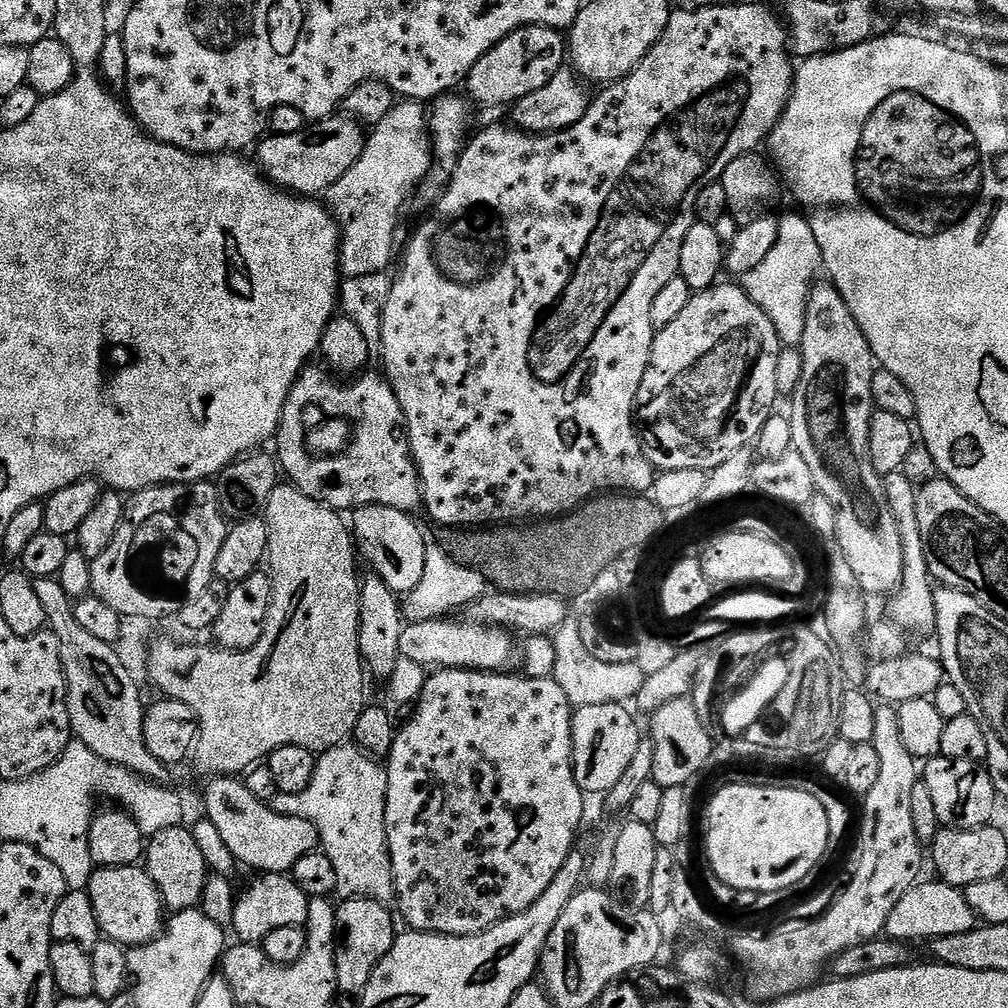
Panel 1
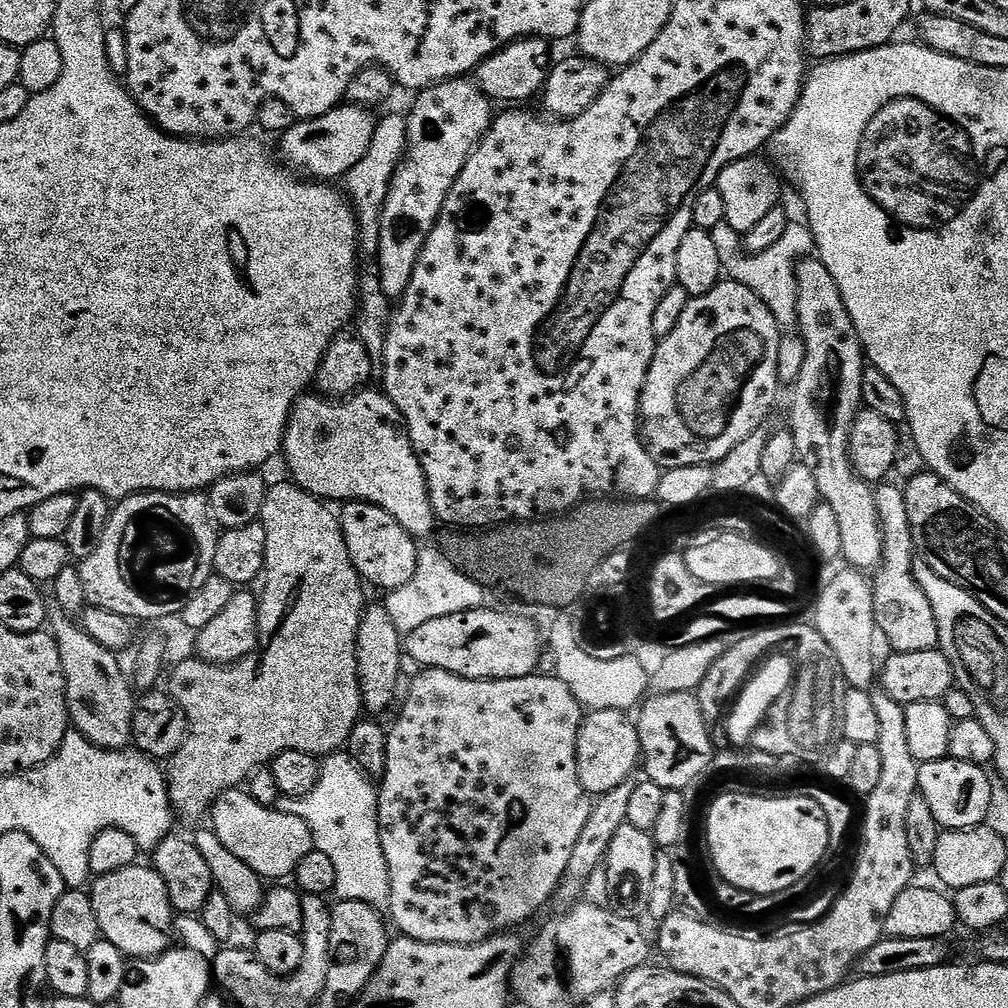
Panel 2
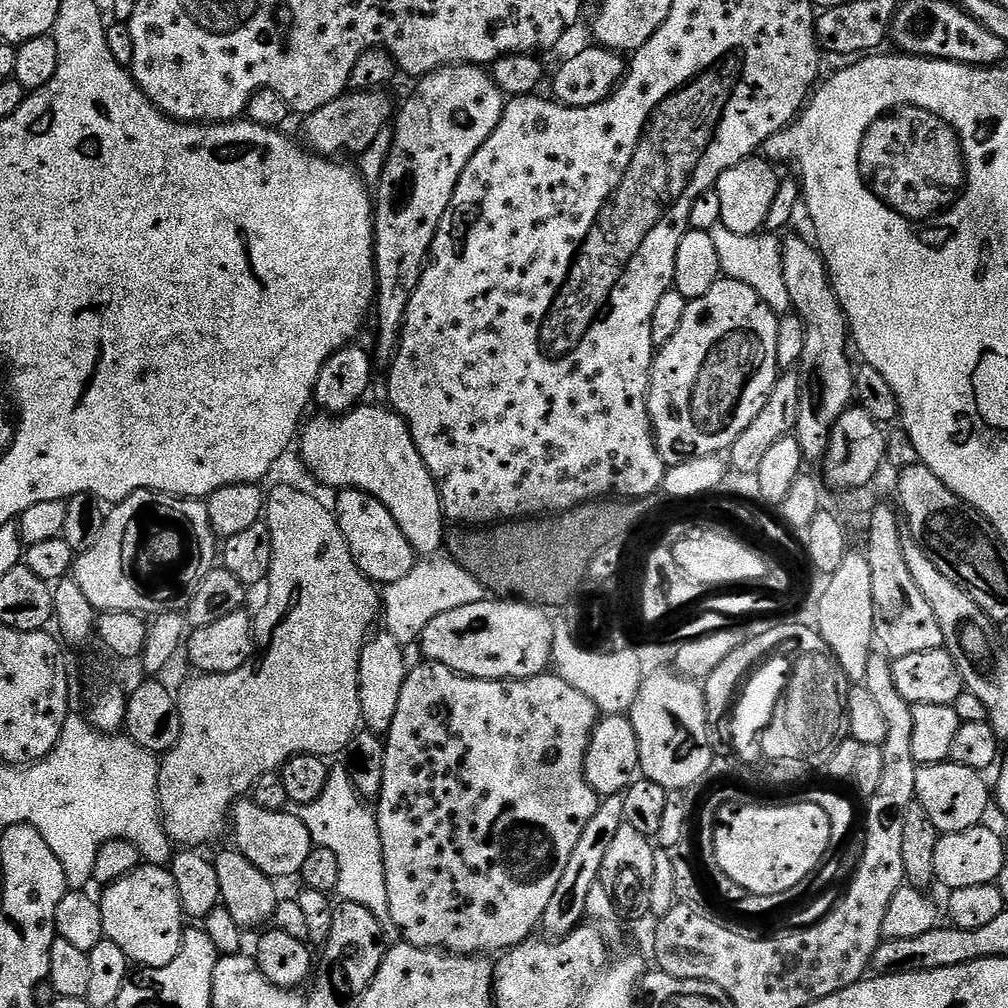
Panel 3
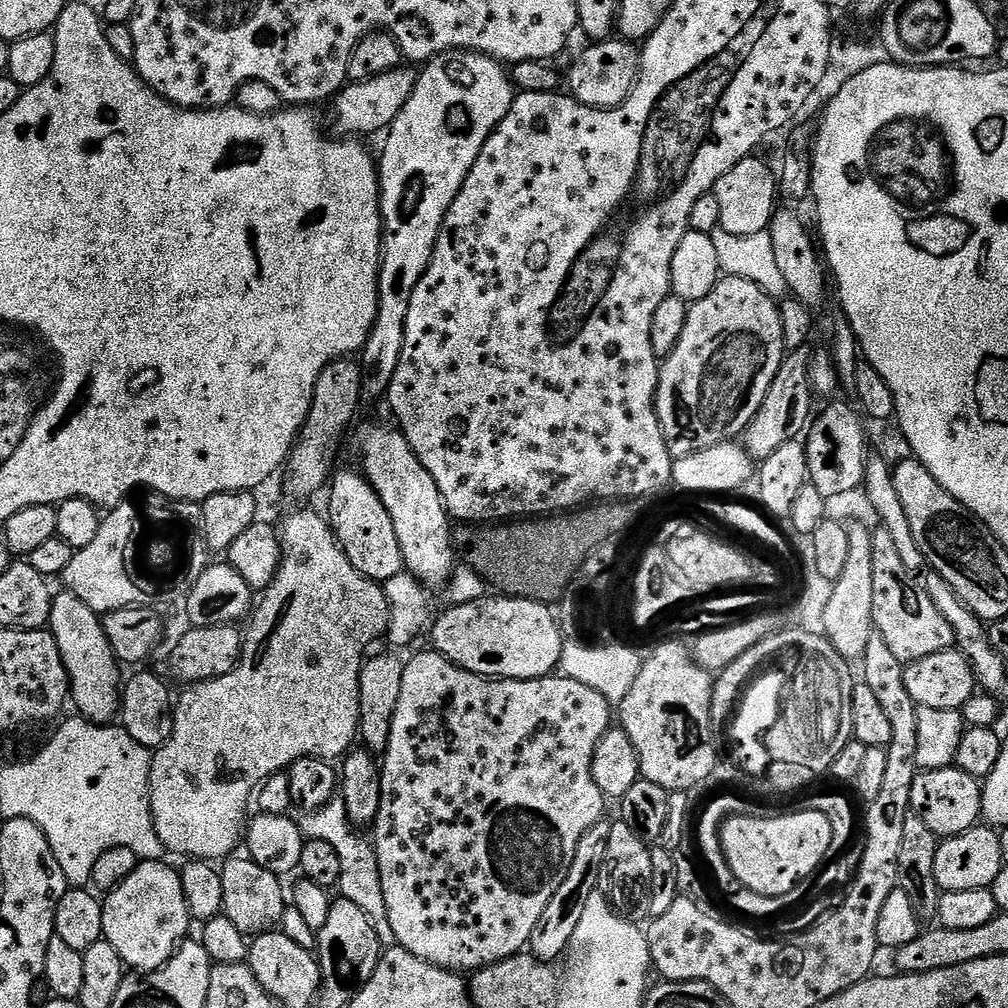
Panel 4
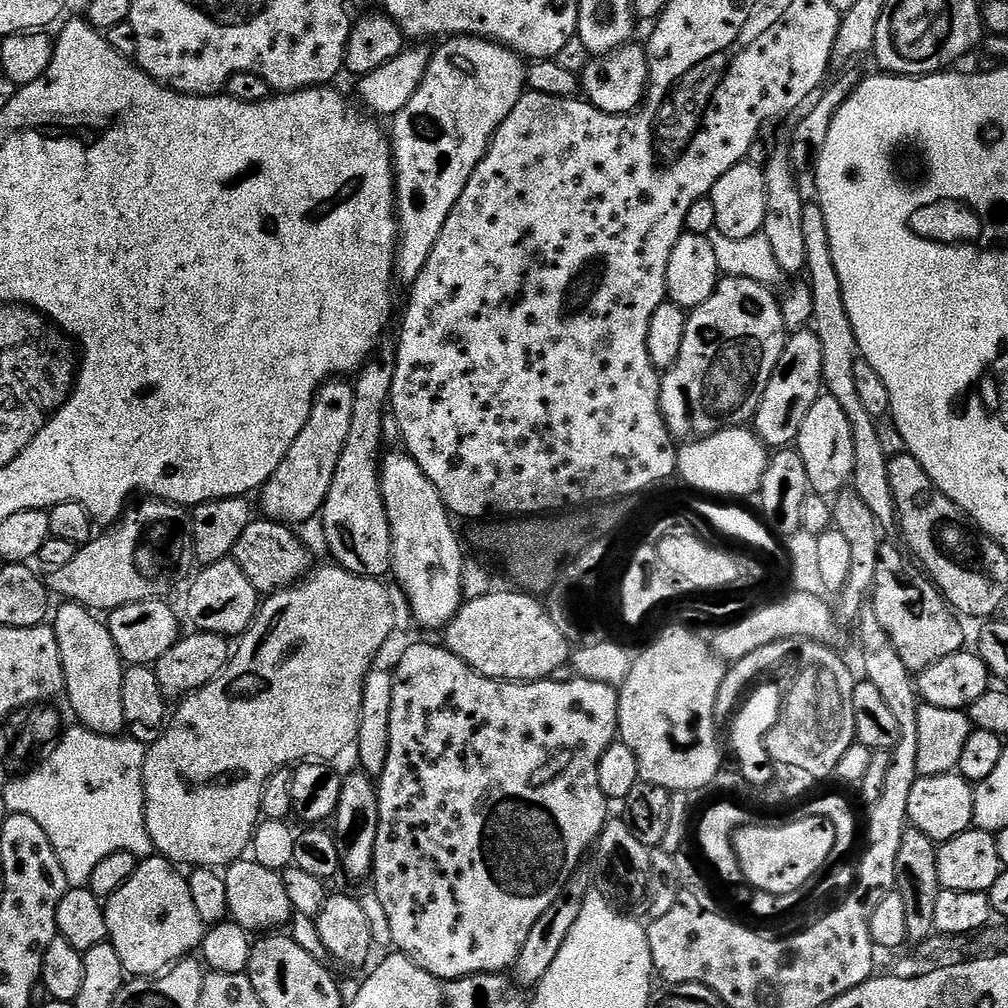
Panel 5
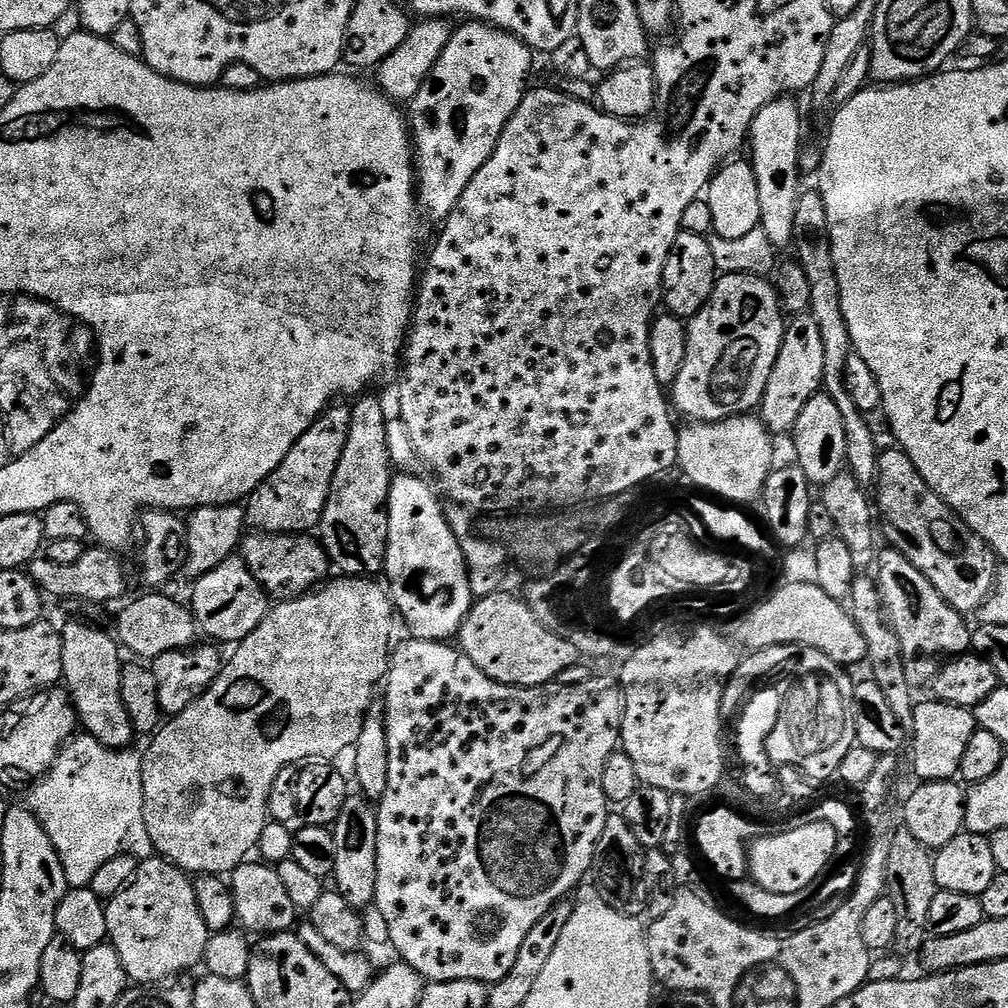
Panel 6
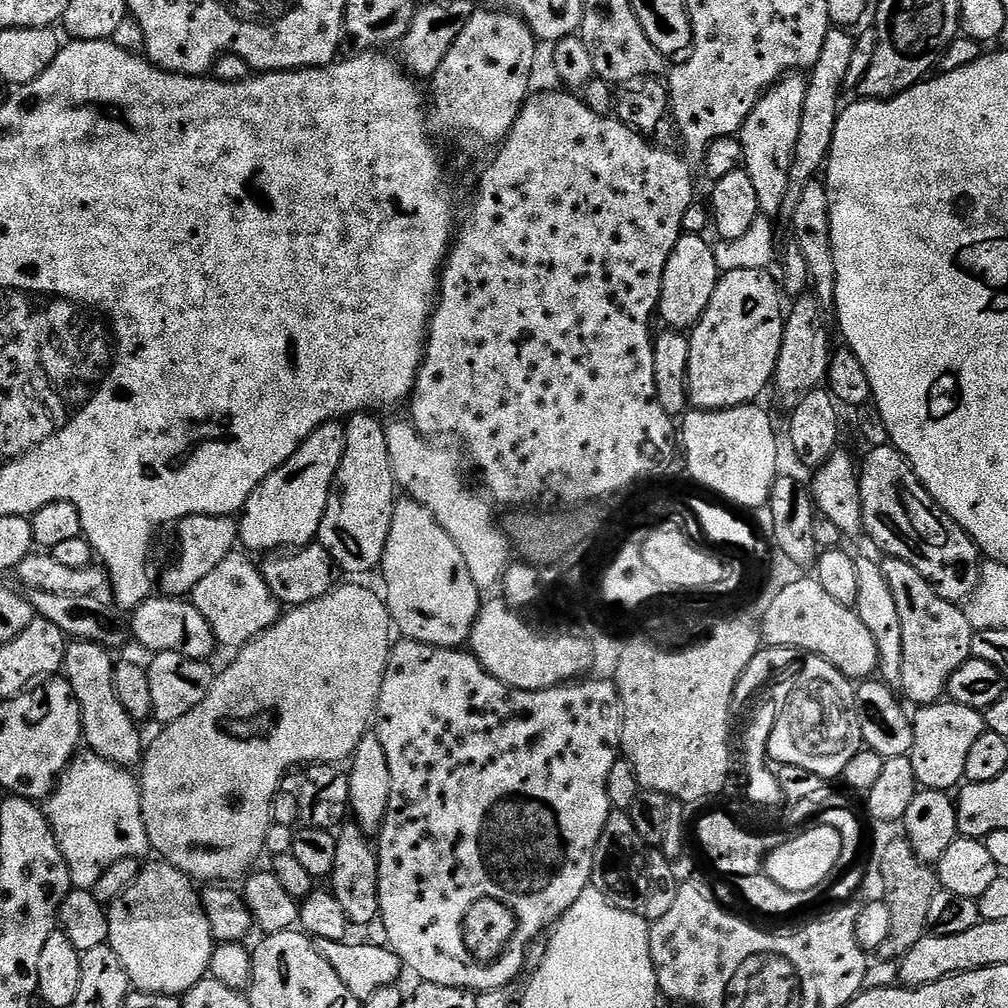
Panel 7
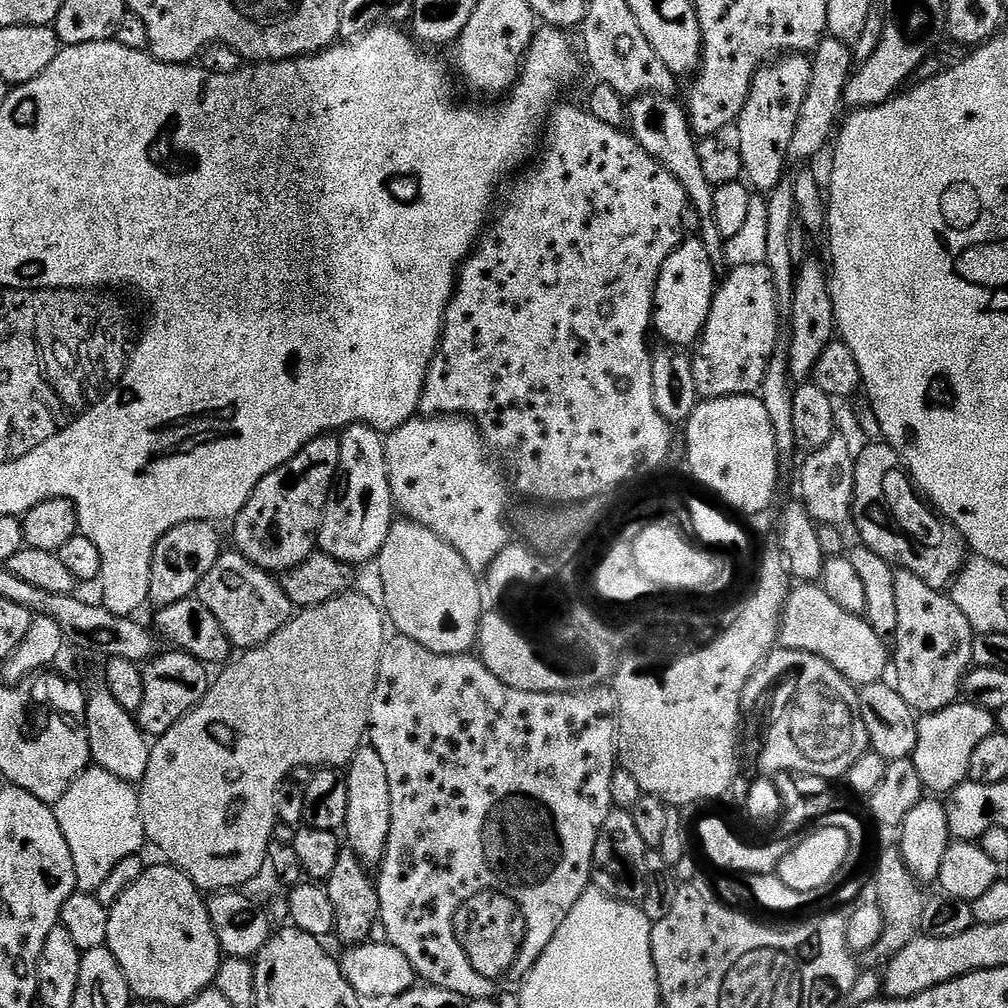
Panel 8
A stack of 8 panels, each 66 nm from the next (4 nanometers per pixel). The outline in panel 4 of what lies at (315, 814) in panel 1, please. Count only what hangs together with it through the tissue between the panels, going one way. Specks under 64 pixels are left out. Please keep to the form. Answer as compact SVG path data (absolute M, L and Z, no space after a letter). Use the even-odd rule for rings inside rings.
M333 798L328 804L313 812L298 808L291 813L291 817L294 826L298 826L305 840L317 840L334 846L338 854L338 862L342 862L342 874L338 885L339 895L362 909L362 914L366 914L374 934L378 934L380 945L395 945L394 930L390 930L390 914L386 914L386 898L382 898L382 878L378 874L376 849L369 841L367 844L360 837L363 835L350 822L343 800Z

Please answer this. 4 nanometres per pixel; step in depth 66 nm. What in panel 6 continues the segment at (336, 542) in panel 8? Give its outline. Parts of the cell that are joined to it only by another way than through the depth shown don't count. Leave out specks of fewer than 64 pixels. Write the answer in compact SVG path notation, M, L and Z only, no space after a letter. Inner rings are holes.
M364 394L351 405L350 434L346 434L346 450L338 458L330 494L326 498L324 513L318 525L318 539L328 552L328 559L341 568L348 578L376 578L383 573L386 546L388 545L388 491L392 485L394 465L388 457L386 430L389 413L384 413L384 404L376 396Z

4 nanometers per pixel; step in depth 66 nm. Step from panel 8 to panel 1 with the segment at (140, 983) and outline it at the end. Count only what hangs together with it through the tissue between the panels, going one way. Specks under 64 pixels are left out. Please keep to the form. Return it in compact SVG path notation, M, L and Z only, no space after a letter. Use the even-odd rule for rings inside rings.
M97 867L88 877L86 891L94 906L94 914L100 923L101 933L116 944L125 946L149 944L165 927L164 899L160 897L158 886L154 886L150 874L143 867Z

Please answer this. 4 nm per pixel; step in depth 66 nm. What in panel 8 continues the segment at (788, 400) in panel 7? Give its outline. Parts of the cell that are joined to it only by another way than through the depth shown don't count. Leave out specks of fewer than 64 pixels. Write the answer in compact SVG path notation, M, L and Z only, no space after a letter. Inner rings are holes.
M809 258L795 269L796 281L794 282L794 290L792 291L792 314L790 323L792 323L792 337L788 340L786 351L788 354L788 371L791 379L796 382L804 382L811 377L812 367L818 358L818 354L822 354L822 350L826 350L826 346L834 338L834 329L836 326L836 315L834 314L834 306L832 305L832 289L830 287L830 276L815 258Z

